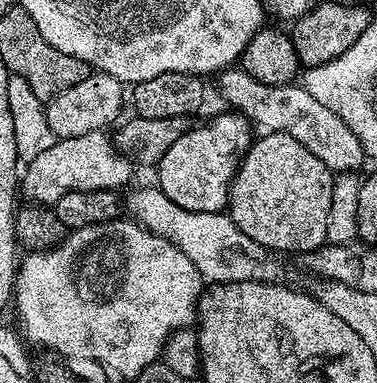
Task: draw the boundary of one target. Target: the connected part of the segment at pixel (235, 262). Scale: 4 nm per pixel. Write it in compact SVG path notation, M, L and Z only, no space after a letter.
M157 186L138 189L128 202L133 219L149 232L166 237L186 254L203 279L215 284L235 284L238 281L262 281L279 283L285 279L281 260L255 242L234 222L229 213L190 211L177 206Z

